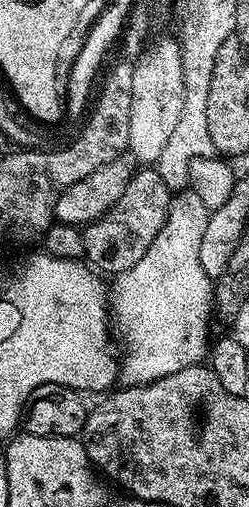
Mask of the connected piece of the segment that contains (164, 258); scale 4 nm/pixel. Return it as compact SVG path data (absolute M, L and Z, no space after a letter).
M190 189L172 194L165 225L161 229L161 233L157 233L157 237L153 237L153 245L149 245L149 249L145 249L145 257L141 257L141 261L137 261L137 265L133 265L129 270L114 276L112 283L115 284L110 284L109 315L113 320L113 327L117 332L117 335L117 330L119 330L119 335L123 338L123 351L121 350L121 379L124 384L140 387L143 383L152 383L161 377L169 377L169 373L177 373L177 369L181 369L182 367L194 367L202 364L204 360L208 358L209 340L212 338L211 319L213 320L213 279L212 276L205 273L205 269L201 269L201 237L205 233L208 214L209 212L205 205L205 201L201 201L201 197L197 197L197 193L193 193Z

